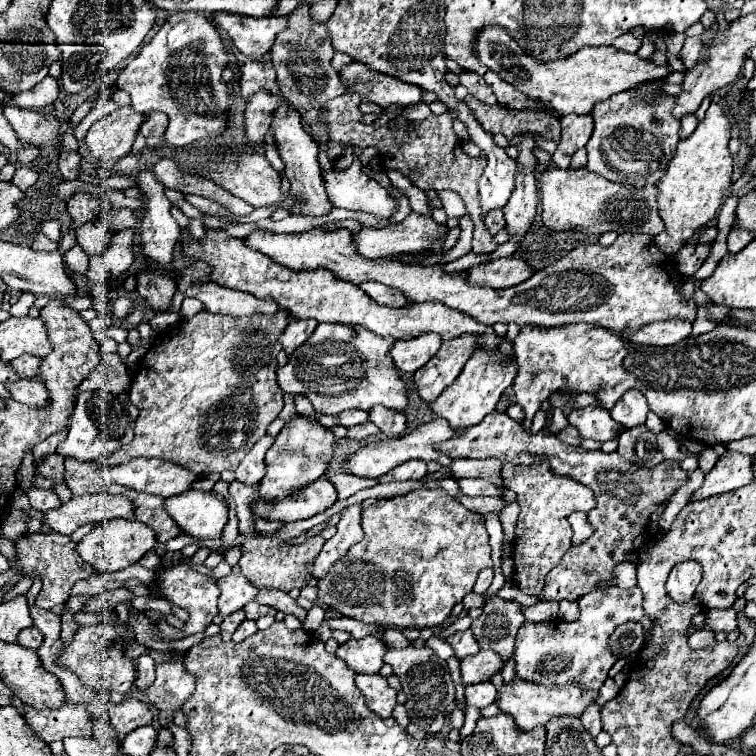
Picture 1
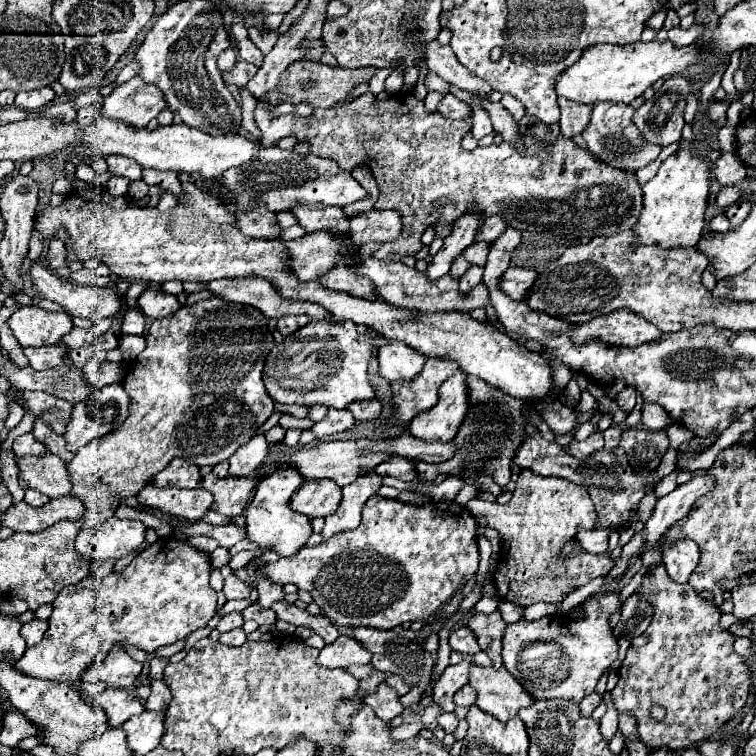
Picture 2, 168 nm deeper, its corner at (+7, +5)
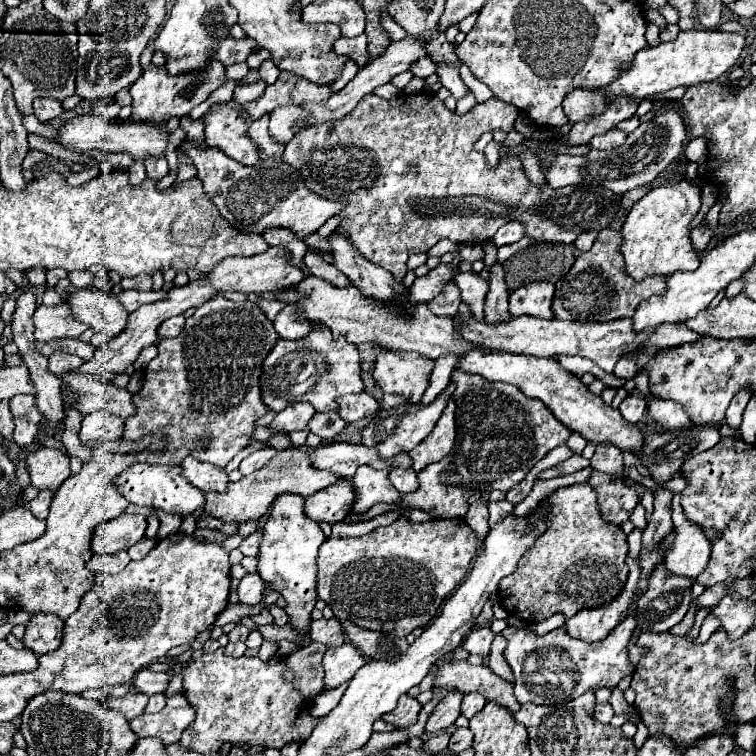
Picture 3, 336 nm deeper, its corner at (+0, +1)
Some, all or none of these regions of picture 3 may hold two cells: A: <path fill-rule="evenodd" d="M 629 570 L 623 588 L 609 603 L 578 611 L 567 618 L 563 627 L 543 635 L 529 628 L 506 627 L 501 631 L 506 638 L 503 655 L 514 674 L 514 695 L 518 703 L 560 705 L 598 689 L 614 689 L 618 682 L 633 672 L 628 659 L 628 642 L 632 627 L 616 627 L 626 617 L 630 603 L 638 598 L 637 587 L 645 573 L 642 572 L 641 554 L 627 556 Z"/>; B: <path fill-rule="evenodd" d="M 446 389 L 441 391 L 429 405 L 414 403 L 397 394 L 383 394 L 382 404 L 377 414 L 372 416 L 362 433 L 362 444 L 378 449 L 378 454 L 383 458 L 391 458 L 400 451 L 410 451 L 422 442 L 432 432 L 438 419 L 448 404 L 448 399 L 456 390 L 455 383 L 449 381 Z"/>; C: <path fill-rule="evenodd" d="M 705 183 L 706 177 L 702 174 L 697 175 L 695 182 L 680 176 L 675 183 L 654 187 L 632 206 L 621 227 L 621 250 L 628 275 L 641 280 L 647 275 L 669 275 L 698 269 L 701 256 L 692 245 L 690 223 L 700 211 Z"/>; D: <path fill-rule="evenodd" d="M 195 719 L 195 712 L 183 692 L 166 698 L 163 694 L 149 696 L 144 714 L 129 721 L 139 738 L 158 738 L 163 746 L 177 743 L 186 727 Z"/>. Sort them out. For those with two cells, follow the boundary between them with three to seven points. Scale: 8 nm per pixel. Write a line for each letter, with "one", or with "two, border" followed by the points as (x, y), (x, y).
A: two, border (563, 627), (573, 636), (588, 642), (602, 638), (615, 627)
B: one
C: one
D: two, border (167, 698), (162, 708), (155, 712), (144, 714)

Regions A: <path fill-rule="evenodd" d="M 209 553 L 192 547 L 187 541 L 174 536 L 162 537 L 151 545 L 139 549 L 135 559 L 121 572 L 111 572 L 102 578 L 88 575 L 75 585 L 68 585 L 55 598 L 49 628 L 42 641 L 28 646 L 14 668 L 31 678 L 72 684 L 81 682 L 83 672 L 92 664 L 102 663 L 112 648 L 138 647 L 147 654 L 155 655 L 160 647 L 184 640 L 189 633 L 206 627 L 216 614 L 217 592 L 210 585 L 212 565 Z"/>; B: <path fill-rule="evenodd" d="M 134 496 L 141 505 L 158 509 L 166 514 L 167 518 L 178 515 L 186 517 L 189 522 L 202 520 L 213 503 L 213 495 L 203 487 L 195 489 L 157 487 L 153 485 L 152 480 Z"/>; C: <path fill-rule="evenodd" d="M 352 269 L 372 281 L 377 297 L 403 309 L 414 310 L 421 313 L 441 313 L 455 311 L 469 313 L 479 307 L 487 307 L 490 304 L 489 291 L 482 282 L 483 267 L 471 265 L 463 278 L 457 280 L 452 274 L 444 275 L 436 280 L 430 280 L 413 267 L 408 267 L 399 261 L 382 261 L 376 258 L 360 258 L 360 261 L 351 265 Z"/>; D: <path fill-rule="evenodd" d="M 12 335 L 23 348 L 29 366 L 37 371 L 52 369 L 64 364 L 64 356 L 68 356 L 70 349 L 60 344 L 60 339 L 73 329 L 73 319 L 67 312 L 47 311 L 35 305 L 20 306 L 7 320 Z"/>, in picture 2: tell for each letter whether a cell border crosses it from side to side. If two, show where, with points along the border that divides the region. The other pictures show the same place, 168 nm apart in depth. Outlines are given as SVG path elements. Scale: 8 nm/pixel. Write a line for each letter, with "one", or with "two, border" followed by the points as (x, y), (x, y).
A: one
B: one
C: two, border (459, 280), (459, 288), (464, 293), (468, 293), (481, 282)
D: two, border (59, 344), (25, 346), (23, 348)

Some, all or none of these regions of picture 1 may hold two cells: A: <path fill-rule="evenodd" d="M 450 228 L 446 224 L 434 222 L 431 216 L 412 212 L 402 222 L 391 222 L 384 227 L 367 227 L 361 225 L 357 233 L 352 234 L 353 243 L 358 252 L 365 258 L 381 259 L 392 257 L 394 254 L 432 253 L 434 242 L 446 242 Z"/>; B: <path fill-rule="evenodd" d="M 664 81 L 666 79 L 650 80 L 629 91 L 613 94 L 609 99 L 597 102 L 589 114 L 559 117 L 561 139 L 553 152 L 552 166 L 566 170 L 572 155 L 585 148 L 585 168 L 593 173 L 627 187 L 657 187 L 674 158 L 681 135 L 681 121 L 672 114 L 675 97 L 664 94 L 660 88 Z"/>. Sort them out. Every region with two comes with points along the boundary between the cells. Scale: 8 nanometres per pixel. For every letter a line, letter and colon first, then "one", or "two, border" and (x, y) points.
A: one
B: two, border (591, 113), (593, 127), (585, 147)

